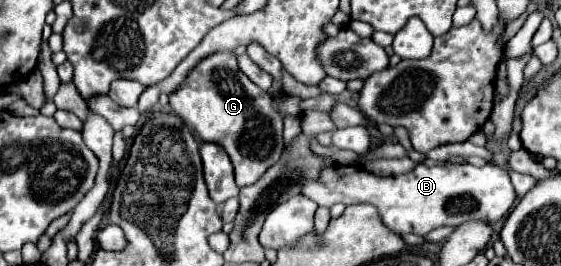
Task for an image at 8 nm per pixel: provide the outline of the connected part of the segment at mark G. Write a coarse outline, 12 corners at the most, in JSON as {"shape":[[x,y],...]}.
{"shape":[[235,52],[201,58],[169,104],[229,152],[239,188],[283,154],[283,118]]}

